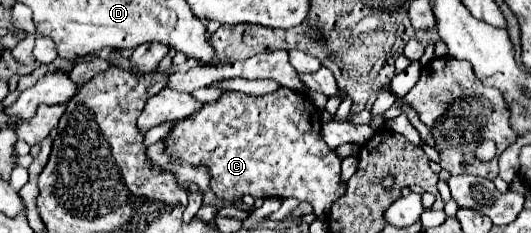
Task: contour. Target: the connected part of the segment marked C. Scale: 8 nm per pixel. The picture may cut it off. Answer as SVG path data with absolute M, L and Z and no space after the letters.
M279 89L271 95L251 97L237 91L227 91L217 103L203 105L203 109L187 119L179 121L165 137L167 153L183 159L191 165L205 165L211 171L211 189L219 199L237 201L243 195L251 197L295 197L313 205L317 217L327 217L331 205L345 195L345 183L341 181L341 157L335 149L329 149L321 137L321 115L311 103L309 95Z

